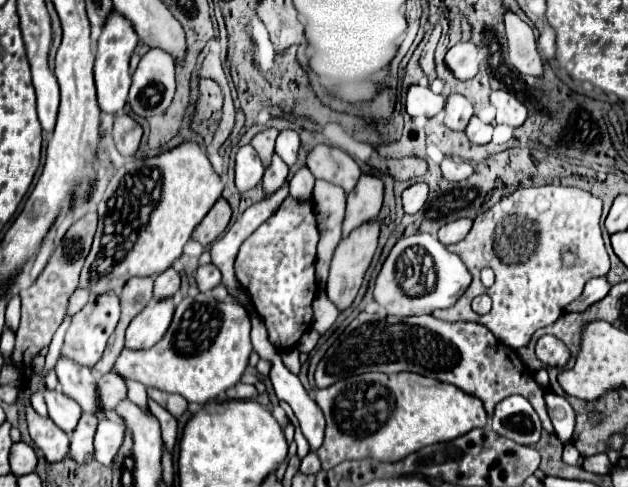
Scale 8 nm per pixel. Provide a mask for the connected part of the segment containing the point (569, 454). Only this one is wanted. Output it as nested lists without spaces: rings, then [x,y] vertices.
[[[569,442],[569,444],[565,444],[565,450],[563,450],[563,462],[565,464],[569,464],[569,466],[577,466],[577,464],[581,464],[583,462],[583,458],[581,458],[581,454],[577,452],[577,448],[573,448],[573,444]]]

